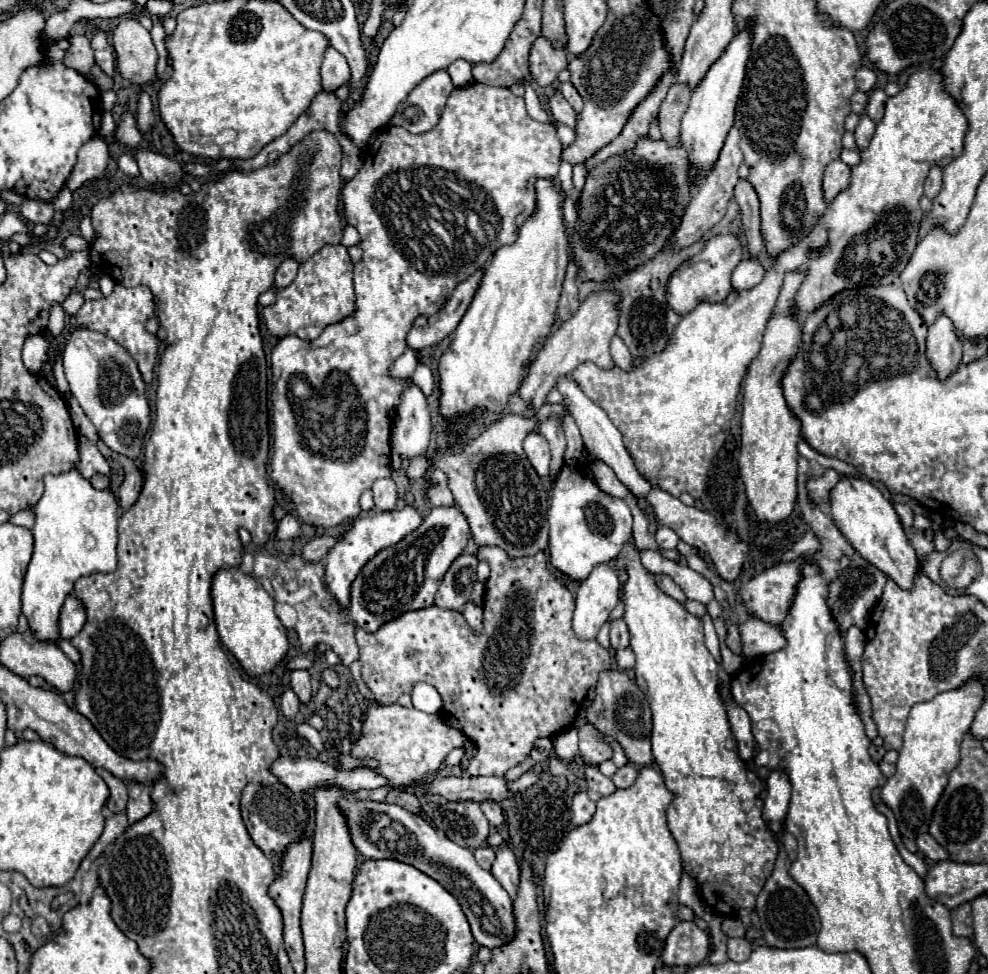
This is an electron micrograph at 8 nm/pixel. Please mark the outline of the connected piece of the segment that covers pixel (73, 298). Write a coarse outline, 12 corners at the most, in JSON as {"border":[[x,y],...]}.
{"border":[[82,292],[62,302],[64,314],[74,316],[84,304]]}

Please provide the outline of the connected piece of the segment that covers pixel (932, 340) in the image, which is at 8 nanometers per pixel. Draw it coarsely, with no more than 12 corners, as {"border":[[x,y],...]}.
{"border":[[948,316],[928,328],[928,360],[946,378],[962,360]]}

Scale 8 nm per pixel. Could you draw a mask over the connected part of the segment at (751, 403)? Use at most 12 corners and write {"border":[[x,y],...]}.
{"border":[[786,272],[744,378],[740,476],[758,522],[796,500],[800,420],[782,378],[802,340]]}

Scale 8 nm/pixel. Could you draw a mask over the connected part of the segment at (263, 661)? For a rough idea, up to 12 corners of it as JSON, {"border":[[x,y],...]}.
{"border":[[220,570],[220,640],[248,676],[286,658],[286,628],[258,578]]}

